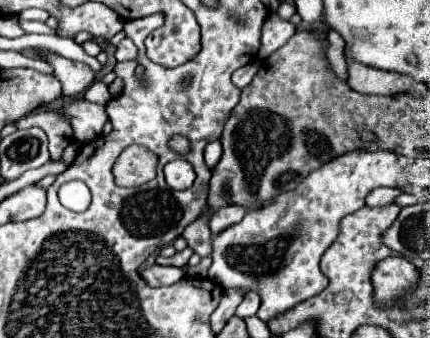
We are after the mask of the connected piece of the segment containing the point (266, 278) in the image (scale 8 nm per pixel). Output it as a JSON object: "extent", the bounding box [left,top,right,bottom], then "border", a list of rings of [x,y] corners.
{"extent":[209,151,413,321],"border":[[[351,151],[331,159],[329,163],[321,165],[319,169],[311,171],[295,189],[289,193],[281,193],[273,197],[271,203],[263,205],[261,209],[247,211],[241,223],[231,225],[217,237],[213,237],[213,263],[209,267],[209,279],[217,281],[223,289],[245,289],[245,291],[259,291],[261,293],[261,309],[259,319],[269,321],[293,305],[321,293],[329,279],[319,271],[319,261],[329,245],[339,235],[339,223],[345,215],[361,209],[365,205],[365,197],[375,187],[405,187],[407,181],[407,167],[413,159],[389,151]]]}

